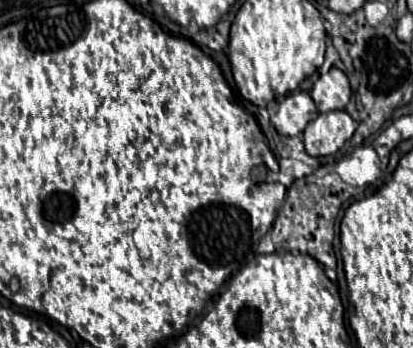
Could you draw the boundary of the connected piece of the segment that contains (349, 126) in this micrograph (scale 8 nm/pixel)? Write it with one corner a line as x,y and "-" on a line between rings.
346,111
320,113
310,121
302,133
308,155
332,155
336,153
356,131
356,121

